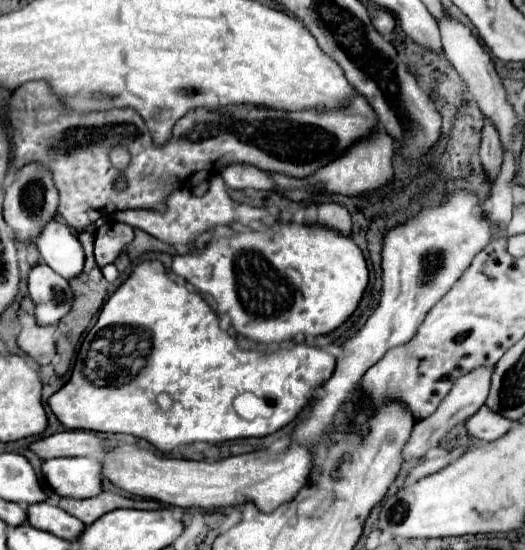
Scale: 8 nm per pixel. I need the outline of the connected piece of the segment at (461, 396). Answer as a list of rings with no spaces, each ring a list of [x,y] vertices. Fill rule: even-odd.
[[[476,368],[474,372],[470,372],[470,376],[462,376],[462,380],[456,380],[454,388],[450,390],[450,394],[440,402],[438,410],[424,418],[424,420],[418,420],[414,424],[414,430],[412,430],[412,436],[404,448],[404,456],[416,456],[416,458],[424,458],[426,452],[430,448],[436,448],[442,438],[460,422],[464,422],[466,418],[470,418],[474,412],[478,412],[480,406],[484,406],[486,402],[486,396],[488,396],[488,390],[490,390],[490,372],[492,368]]]

